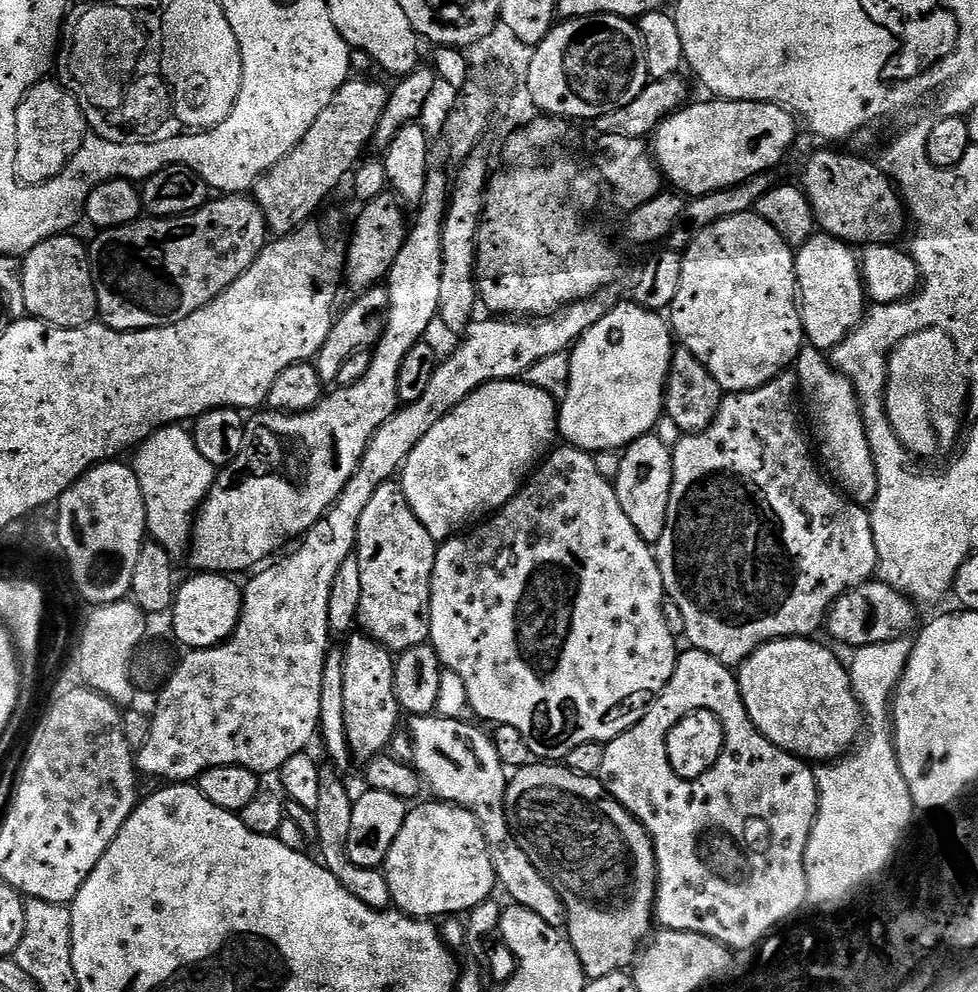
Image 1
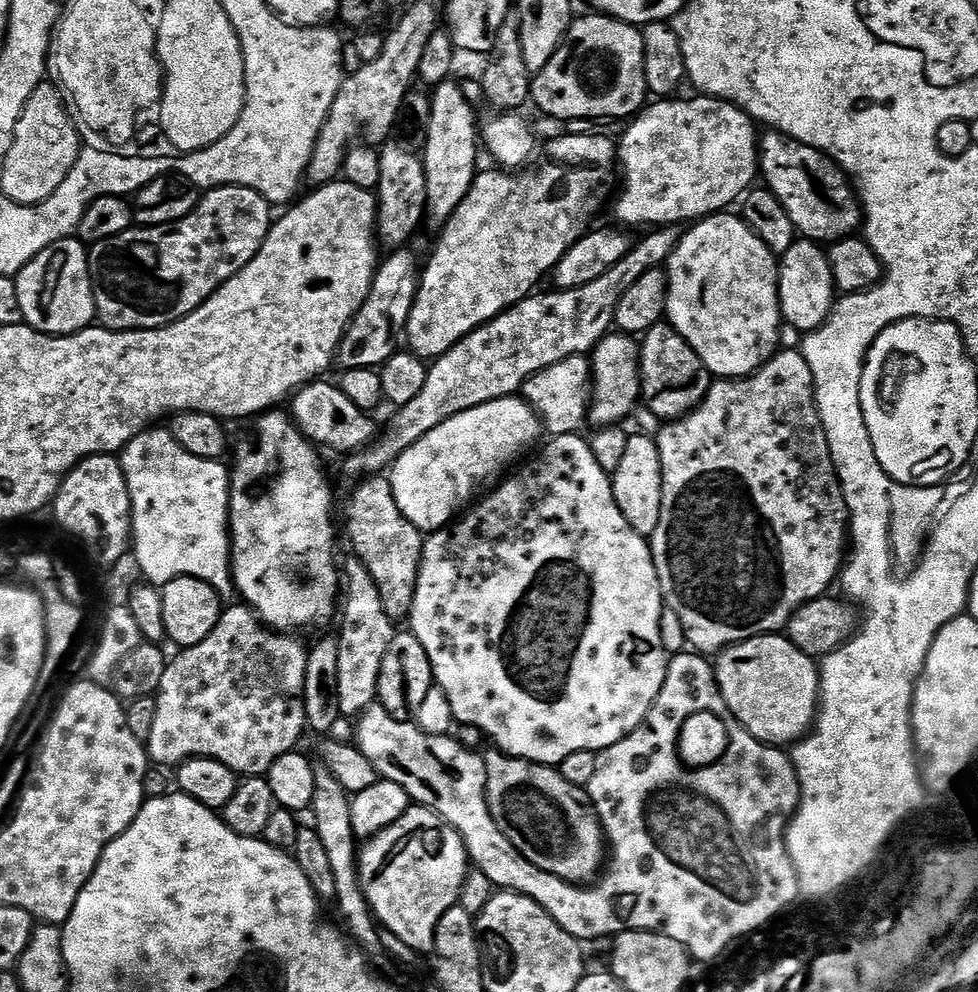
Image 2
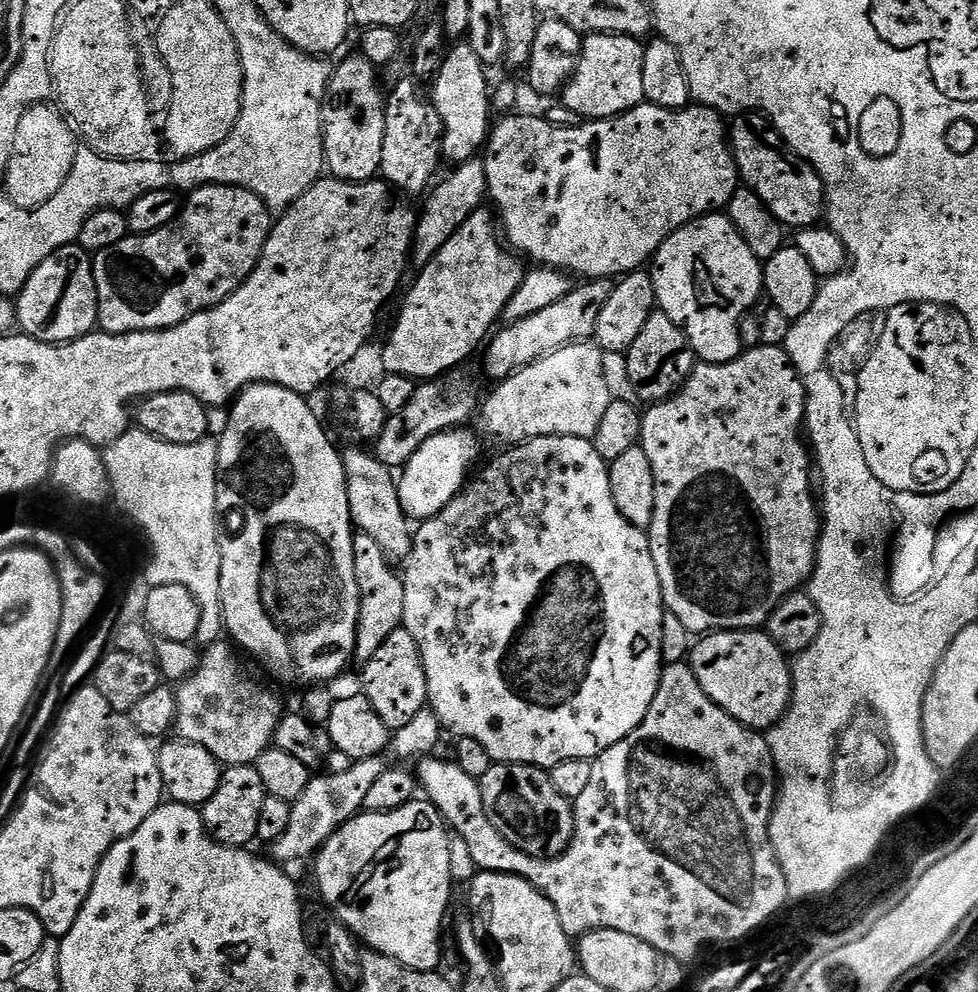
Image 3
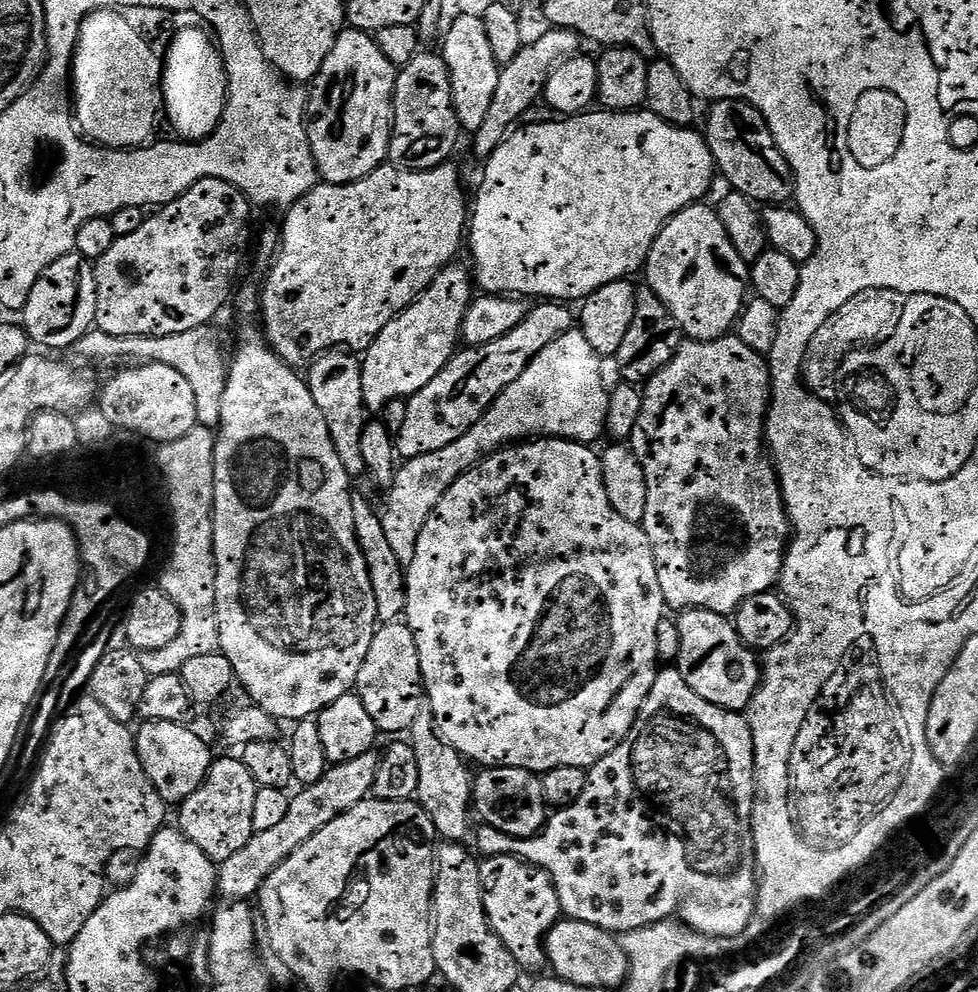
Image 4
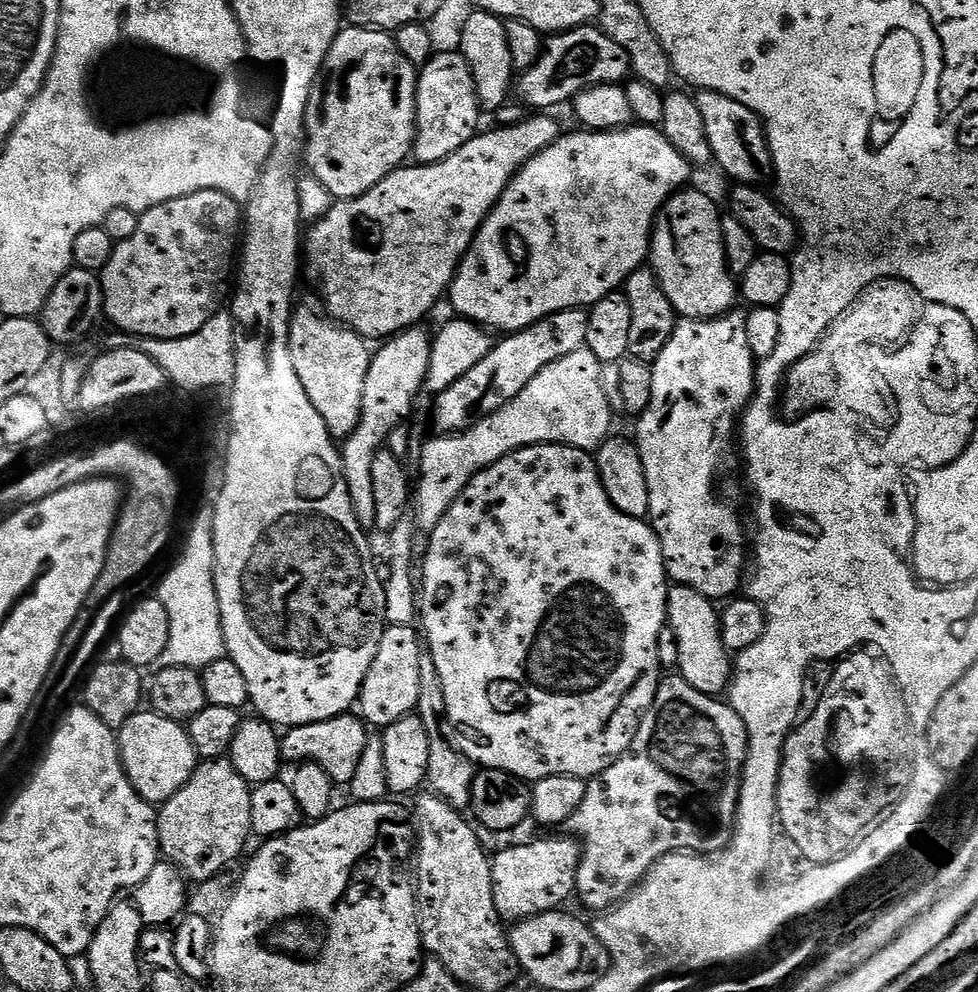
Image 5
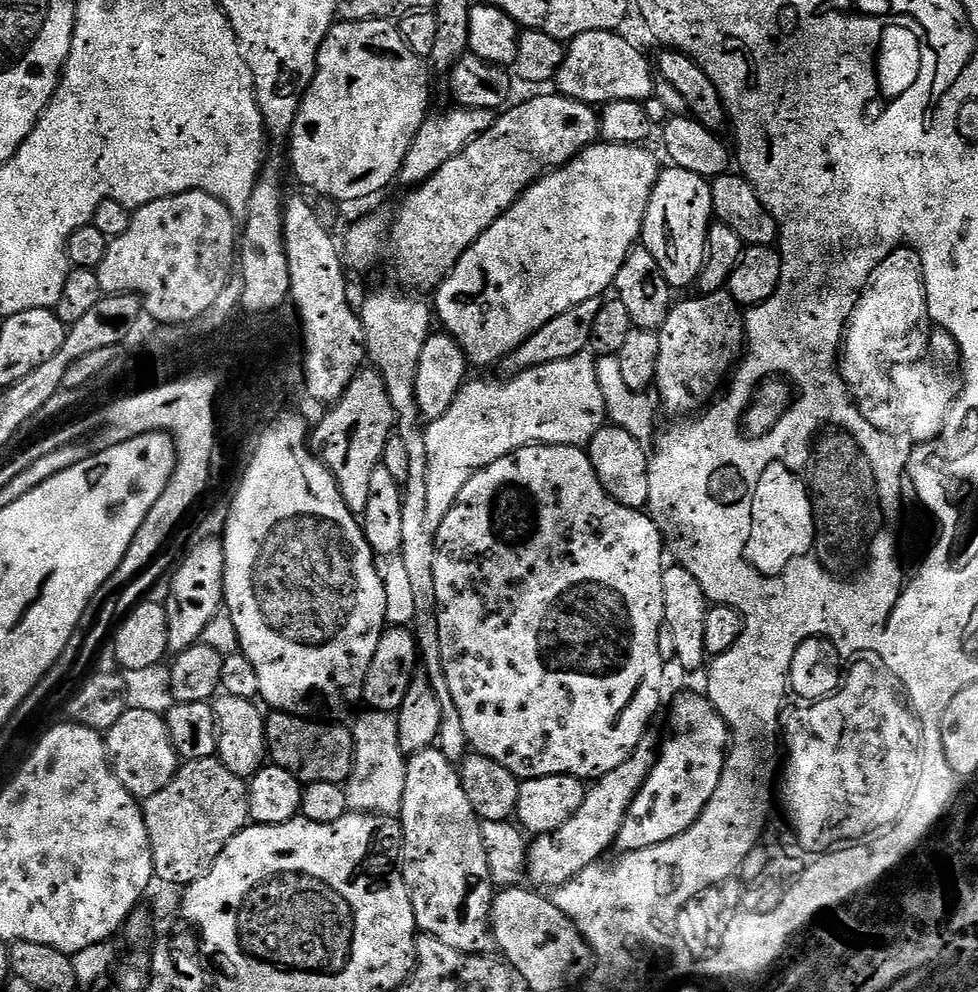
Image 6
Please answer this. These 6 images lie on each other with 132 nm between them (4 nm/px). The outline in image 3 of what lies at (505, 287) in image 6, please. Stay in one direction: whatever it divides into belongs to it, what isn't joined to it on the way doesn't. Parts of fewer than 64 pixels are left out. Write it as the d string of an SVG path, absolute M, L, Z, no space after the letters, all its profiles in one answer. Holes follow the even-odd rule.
M645 102L610 120L589 120L573 128L551 124L543 115L512 115L516 114L505 115L508 116L505 120L497 119L493 123L488 134L488 143L482 152L488 179L488 196L491 203L492 200L496 203L495 211L498 213L498 220L502 225L506 240L506 235L508 235L507 243L521 257L529 261L530 259L537 260L534 261L537 265L559 269L573 277L584 276L580 278L585 281L623 278L629 272L643 269L656 255L665 238L677 232L682 225L690 223L691 220L699 220L701 216L715 213L717 210L727 209L730 198L736 193L738 187L736 160L732 156L726 120L724 124L723 118L720 117L723 115L717 109L689 106L671 112L662 106L654 106Z

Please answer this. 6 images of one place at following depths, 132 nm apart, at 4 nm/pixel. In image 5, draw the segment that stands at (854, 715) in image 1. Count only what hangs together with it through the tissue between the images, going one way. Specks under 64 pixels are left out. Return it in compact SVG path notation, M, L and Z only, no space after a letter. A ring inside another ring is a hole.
M677 584L668 589L667 627L674 630L678 638L678 672L694 690L705 692L708 696L719 697L732 683L733 657L722 646L720 633L720 613L717 605L694 589Z

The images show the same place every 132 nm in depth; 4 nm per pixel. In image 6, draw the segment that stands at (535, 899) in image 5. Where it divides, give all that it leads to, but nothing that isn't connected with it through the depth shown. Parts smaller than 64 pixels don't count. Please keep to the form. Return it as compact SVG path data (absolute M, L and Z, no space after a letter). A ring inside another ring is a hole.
M645 738L622 762L622 766L610 770L610 774L600 777L584 793L584 804L558 830L535 837L528 845L527 875L532 876L531 883L540 890L551 890L570 882L586 866L597 863L607 848L611 849L618 838L618 830L622 830L622 818L626 818L626 810L630 802L638 794L638 790L646 782L648 772L656 763L658 744L652 738Z

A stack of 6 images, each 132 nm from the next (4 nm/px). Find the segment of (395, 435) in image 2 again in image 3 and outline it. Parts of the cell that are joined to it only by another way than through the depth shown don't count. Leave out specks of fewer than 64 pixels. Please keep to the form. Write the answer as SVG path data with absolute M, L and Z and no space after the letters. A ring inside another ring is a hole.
M589 280L581 285L581 288L573 287L564 298L551 303L544 310L531 314L530 317L522 318L520 321L505 323L504 329L501 327L487 341L486 347L483 349L483 352L485 351L484 372L492 379L492 382L504 381L508 376L522 371L528 364L532 364L568 344L591 341L595 337L598 314L602 314L602 306L606 306L606 301L610 299L614 284L612 280Z

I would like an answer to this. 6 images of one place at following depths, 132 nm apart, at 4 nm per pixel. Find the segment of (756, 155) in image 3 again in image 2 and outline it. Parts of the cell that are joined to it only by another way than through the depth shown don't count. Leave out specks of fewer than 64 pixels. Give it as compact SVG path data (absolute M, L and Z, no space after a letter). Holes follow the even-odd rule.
M768 130L758 140L758 172L769 192L772 192L778 202L790 214L790 222L794 222L797 233L803 239L815 240L821 246L827 246L833 240L845 240L861 227L862 213L860 201L856 198L856 189L852 187L851 180L834 161L817 148L806 146L794 138L784 136L775 130Z

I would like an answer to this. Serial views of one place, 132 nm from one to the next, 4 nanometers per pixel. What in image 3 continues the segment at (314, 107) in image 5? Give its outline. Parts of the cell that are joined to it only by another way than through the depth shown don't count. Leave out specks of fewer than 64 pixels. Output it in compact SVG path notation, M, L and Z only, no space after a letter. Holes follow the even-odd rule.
M353 54L333 67L328 91L324 93L324 163L327 171L335 179L363 182L371 180L379 173L382 162L382 138L386 138L385 93L380 93L376 81L377 65L370 63L365 56Z

